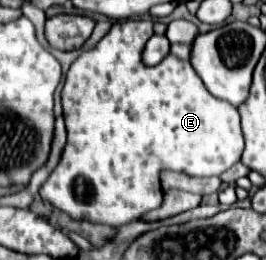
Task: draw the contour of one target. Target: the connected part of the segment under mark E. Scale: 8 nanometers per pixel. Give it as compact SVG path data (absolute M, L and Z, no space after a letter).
M140 19L114 23L108 35L102 37L94 49L84 51L66 75L62 105L68 143L58 167L42 185L40 197L44 203L68 213L74 221L90 221L112 227L140 221L142 215L162 205L162 171L190 173L190 165L206 165L206 171L224 173L240 161L244 139L238 109L228 101L220 101L210 95L190 61L180 61L174 55L168 55L168 59L156 67L146 67L142 63L142 49L154 35L152 27L152 21Z

